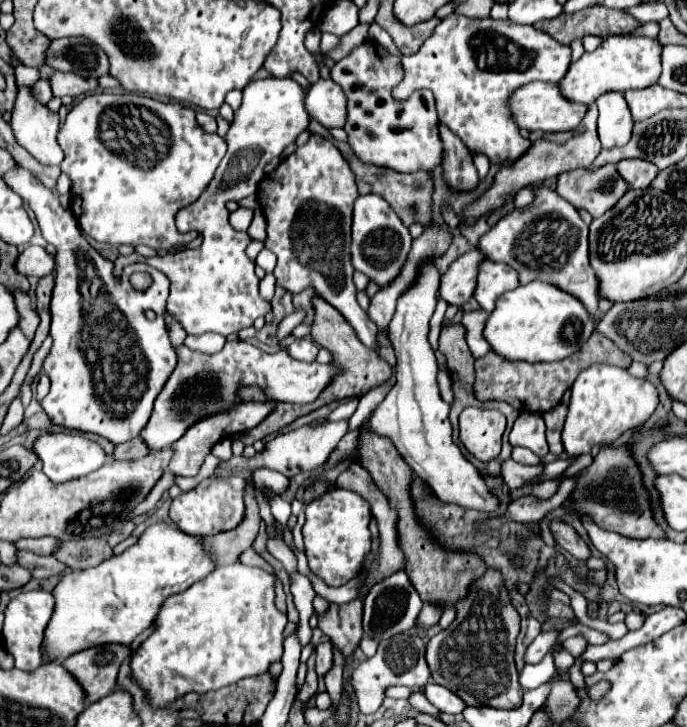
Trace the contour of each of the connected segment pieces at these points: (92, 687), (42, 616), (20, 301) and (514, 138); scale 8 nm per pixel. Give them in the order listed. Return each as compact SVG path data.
M104 644L70 656L62 662L62 666L82 686L86 704L92 704L116 688L118 668L130 652L132 650L122 644Z
M34 590L34 592L22 592L16 598L12 598L4 610L4 628L2 628L2 640L4 640L4 648L14 656L16 668L20 670L36 670L38 666L46 664L40 652L42 646L42 636L44 636L44 628L52 616L52 608L54 608L54 598L50 592L44 590Z
M16 290L14 292L15 303L20 315L19 327L25 336L32 341L37 327L40 323L40 318L36 311L32 308L29 295Z
M458 14L446 16L422 48L412 55L403 55L391 36L375 22L368 35L370 40L398 56L406 70L406 78L394 88L394 94L402 100L416 88L432 90L440 122L458 134L472 154L484 154L498 166L516 162L530 148L530 140L520 136L516 124L512 124L508 116L506 100L512 88L534 80L558 82L572 62L570 46L560 44L550 34L530 24L520 26L510 20L472 20Z

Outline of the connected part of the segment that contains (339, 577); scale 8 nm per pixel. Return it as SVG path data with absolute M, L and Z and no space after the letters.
M334 488L322 494L306 508L306 522L302 526L302 536L306 544L308 566L312 574L322 578L328 586L342 586L352 580L362 568L370 552L370 504L364 496Z

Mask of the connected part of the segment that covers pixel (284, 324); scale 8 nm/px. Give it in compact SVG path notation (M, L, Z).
M297 310L294 313L286 316L278 325L277 339L281 342L285 337L290 335L291 331L302 323L304 312Z

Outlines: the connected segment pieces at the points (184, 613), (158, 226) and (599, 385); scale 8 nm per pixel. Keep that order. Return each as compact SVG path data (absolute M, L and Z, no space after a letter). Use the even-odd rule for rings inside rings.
M240 562L216 568L204 580L162 602L154 618L152 634L132 652L130 678L144 690L144 698L154 708L164 708L188 692L204 694L220 690L240 678L264 674L272 662L280 662L286 624L286 614L274 606L274 576Z
M94 92L94 94L88 94L84 100L80 100L78 104L74 104L74 108L68 112L66 116L66 122L64 126L60 128L58 132L58 144L60 148L64 150L64 160L60 164L62 172L72 180L72 188L70 188L70 194L72 194L72 214L74 218L78 220L80 228L84 234L88 234L90 238L98 240L98 242L106 242L106 244L112 244L112 246L120 246L120 244L146 244L150 248L156 248L156 250L168 250L170 246L174 244L180 244L180 242L190 242L196 238L194 236L182 236L178 230L176 230L176 224L174 224L174 216L176 212L186 206L186 204L192 204L200 192L204 192L204 188L208 186L208 182L212 180L214 176L214 170L218 168L222 156L226 154L226 146L224 146L224 140L218 136L218 134L208 134L204 132L196 118L194 118L194 110L188 108L188 106L182 106L182 104L164 104L160 100L154 100L150 96L144 96L144 94L136 94L136 92Z
M594 364L580 372L572 384L572 398L568 404L568 416L562 430L564 452L570 458L590 454L590 450L602 442L614 442L624 432L642 426L658 404L658 392L646 378L634 378L624 368Z

